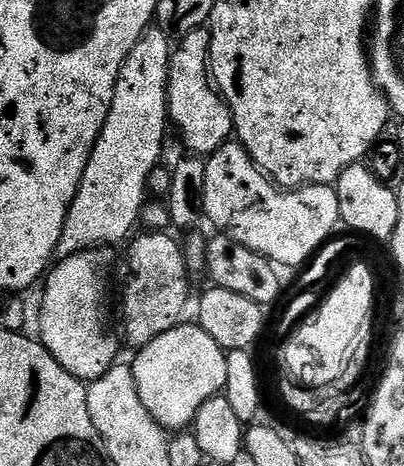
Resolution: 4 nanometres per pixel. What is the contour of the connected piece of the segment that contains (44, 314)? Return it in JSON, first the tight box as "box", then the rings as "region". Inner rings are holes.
{"box":[37,250,112,382],"region":[[[81,250],[61,257],[62,261],[45,273],[42,301],[38,304],[37,339],[68,374],[83,382],[98,380],[112,367],[110,336],[106,333],[106,320],[102,317],[102,299],[106,284],[102,281],[102,264],[97,251]]]}

